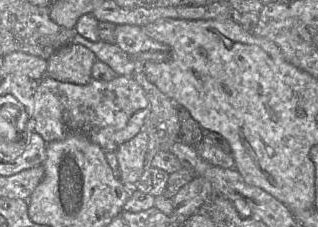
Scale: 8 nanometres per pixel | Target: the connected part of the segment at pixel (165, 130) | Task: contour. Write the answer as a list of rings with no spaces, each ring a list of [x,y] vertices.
[[[142,72],[132,75],[144,89],[149,101],[149,111],[143,130],[148,134],[146,168],[159,151],[170,151],[178,141],[179,116],[178,105],[149,82]]]

